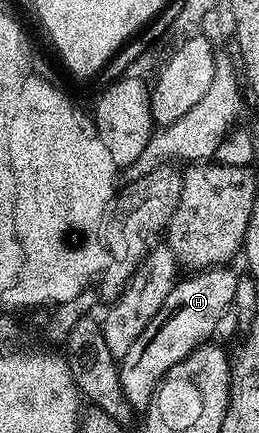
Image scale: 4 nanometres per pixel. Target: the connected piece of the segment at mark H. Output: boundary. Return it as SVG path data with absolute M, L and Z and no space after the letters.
M226 265L213 266L210 270L198 271L188 275L185 280L176 281L162 308L120 361L119 382L134 409L146 409L165 372L180 363L196 347L204 345L218 328L223 313L226 315L232 309L240 275L227 269Z

